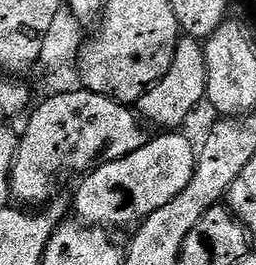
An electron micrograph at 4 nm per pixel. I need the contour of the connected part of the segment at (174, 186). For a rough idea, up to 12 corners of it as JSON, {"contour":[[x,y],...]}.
{"contour":[[161,133],[94,167],[77,187],[82,224],[140,224],[175,201],[197,151]]}

